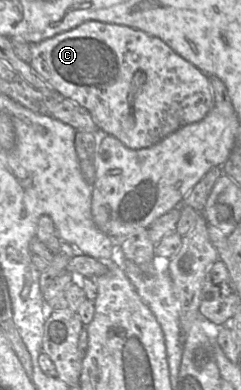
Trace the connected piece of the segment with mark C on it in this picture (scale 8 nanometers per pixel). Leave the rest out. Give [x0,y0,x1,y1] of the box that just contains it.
[30,22,214,149]

